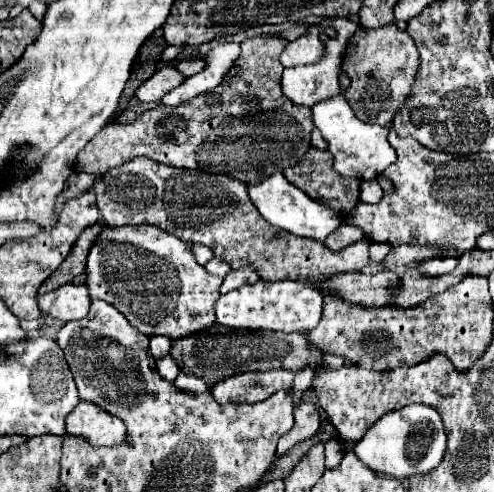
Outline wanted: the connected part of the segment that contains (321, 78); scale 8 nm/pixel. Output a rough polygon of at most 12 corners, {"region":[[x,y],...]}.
{"region":[[345,18],[321,22],[337,38],[325,56],[285,68],[283,94],[299,106],[315,106],[339,94],[339,68],[347,40],[357,30]]}

